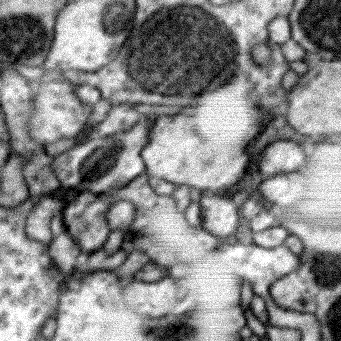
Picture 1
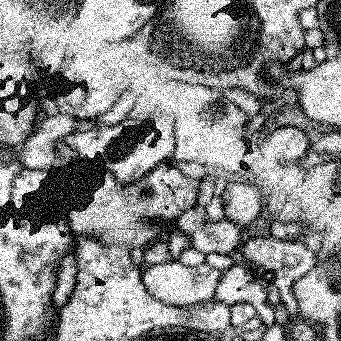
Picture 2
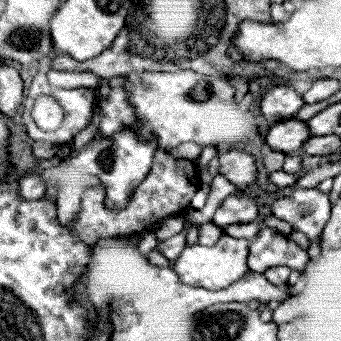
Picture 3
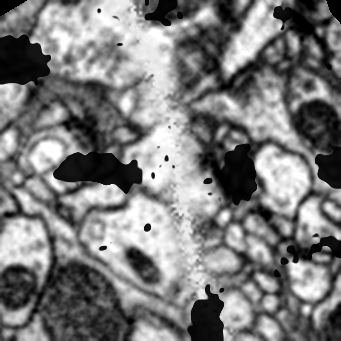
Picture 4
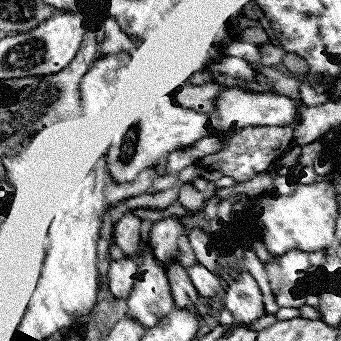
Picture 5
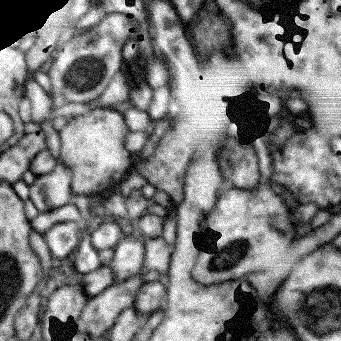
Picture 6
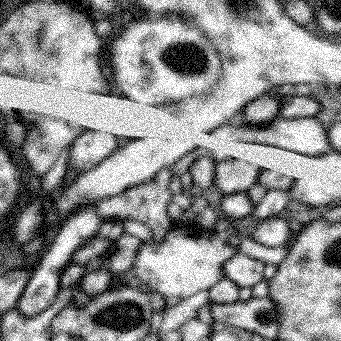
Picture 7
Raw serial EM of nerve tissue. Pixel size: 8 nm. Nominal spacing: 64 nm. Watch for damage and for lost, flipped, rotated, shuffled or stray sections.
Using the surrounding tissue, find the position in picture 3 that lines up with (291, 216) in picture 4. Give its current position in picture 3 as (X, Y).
(250, 243)

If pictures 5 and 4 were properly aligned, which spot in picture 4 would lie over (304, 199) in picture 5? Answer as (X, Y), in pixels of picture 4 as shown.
(270, 171)

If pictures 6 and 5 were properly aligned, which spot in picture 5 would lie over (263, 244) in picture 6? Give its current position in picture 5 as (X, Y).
(104, 85)

